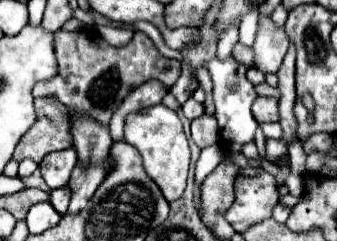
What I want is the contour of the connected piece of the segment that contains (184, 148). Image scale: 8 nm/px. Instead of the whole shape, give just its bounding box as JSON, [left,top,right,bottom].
[125,105,191,203]

